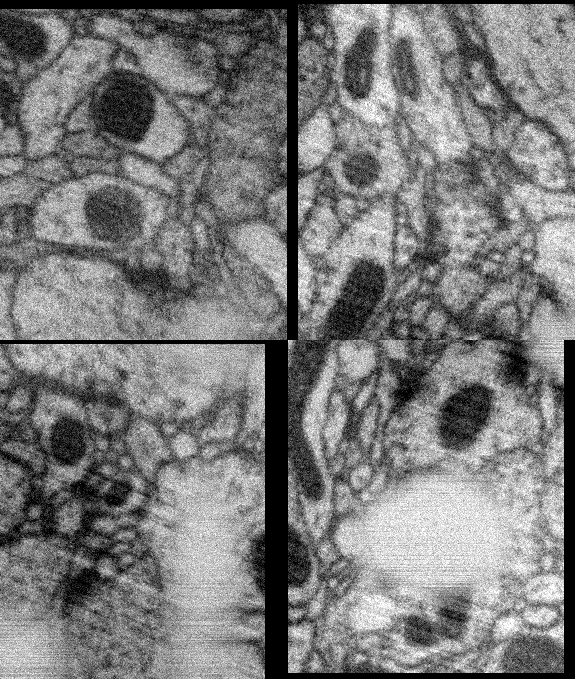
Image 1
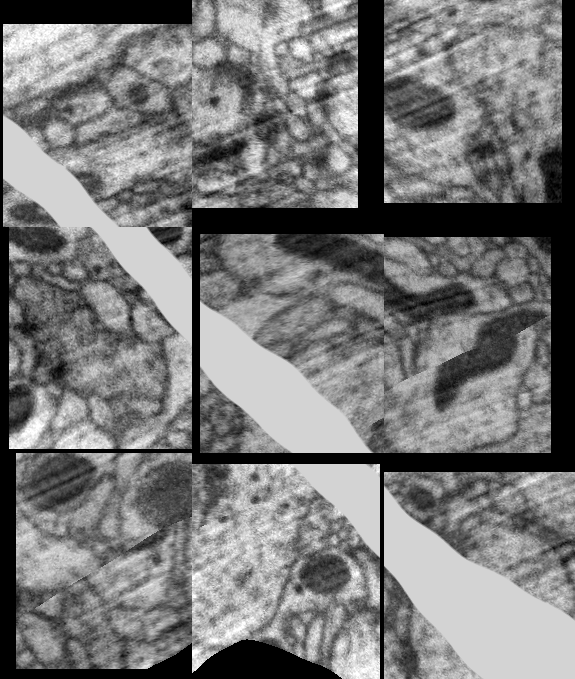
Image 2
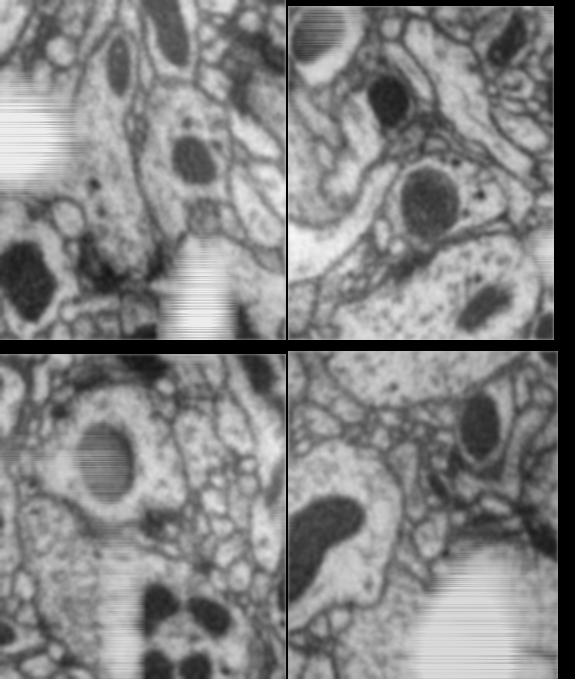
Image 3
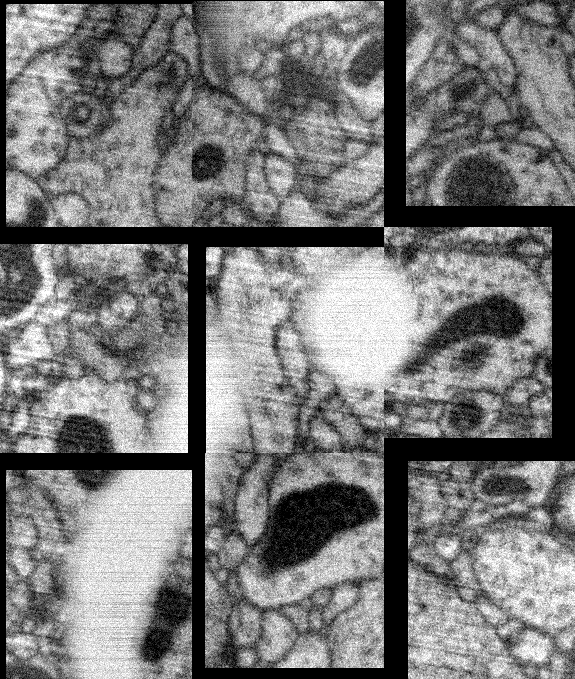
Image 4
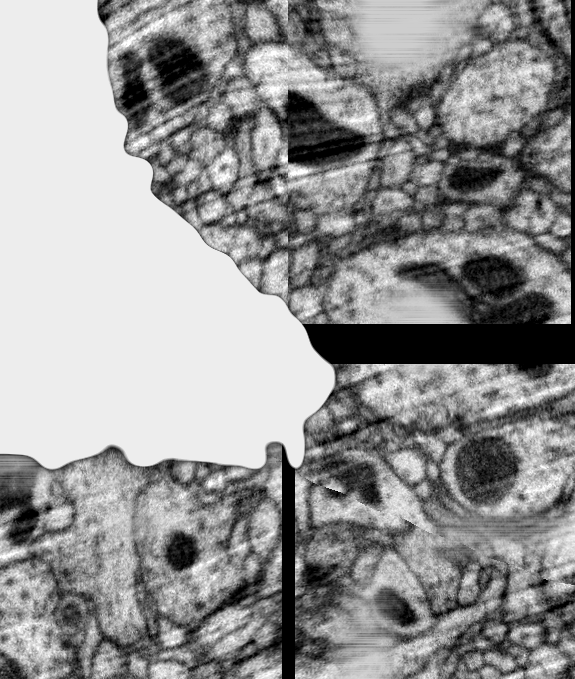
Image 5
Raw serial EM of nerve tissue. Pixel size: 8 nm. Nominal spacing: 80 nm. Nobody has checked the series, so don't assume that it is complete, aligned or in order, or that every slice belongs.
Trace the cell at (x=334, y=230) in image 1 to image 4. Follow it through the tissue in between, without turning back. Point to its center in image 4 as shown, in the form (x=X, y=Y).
(x=263, y=206)

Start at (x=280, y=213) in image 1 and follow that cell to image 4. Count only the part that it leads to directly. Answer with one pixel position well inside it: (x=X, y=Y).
(x=281, y=176)

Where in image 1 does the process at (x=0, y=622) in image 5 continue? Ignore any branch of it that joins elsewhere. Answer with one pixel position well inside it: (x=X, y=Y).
(x=539, y=156)

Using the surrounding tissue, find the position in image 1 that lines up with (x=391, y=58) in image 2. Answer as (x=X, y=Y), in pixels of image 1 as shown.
(x=515, y=399)

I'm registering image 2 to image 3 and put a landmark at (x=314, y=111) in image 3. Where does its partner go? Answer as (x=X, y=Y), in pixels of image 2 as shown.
(x=81, y=395)

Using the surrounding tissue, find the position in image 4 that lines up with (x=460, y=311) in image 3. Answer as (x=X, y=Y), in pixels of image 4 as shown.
(x=453, y=321)

